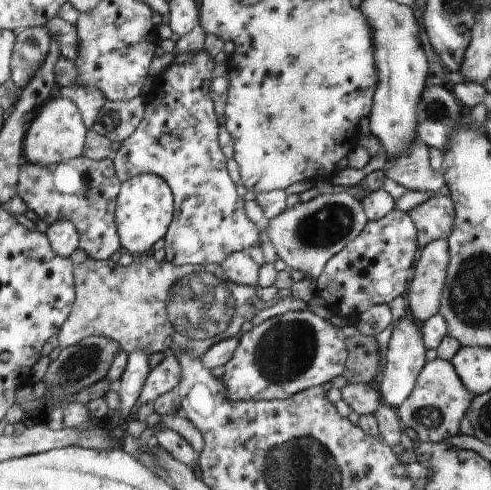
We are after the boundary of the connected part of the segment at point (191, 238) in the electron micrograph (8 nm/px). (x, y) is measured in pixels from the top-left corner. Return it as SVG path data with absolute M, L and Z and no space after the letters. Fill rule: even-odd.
M205 50L199 51L191 61L183 65L173 61L159 73L149 93L145 95L147 110L139 129L121 143L119 150L112 155L122 181L127 181L135 175L151 173L161 176L161 179L169 184L175 200L175 213L165 235L165 260L177 266L220 265L229 254L249 252L249 249L259 247L259 229L245 215L245 199L239 197L237 187L227 173L225 155L217 143L219 119L213 111L213 101L209 95L215 65L213 58Z

